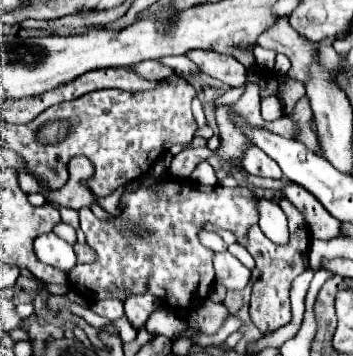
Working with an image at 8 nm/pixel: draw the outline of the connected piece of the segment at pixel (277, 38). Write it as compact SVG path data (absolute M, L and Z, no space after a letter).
M280 17L278 23L270 29L264 31L258 37L258 45L276 53L286 55L292 61L292 69L290 69L290 77L298 79L298 81L306 81L308 79L308 67L314 59L314 43L306 43L306 39L302 39L288 23L288 17Z

